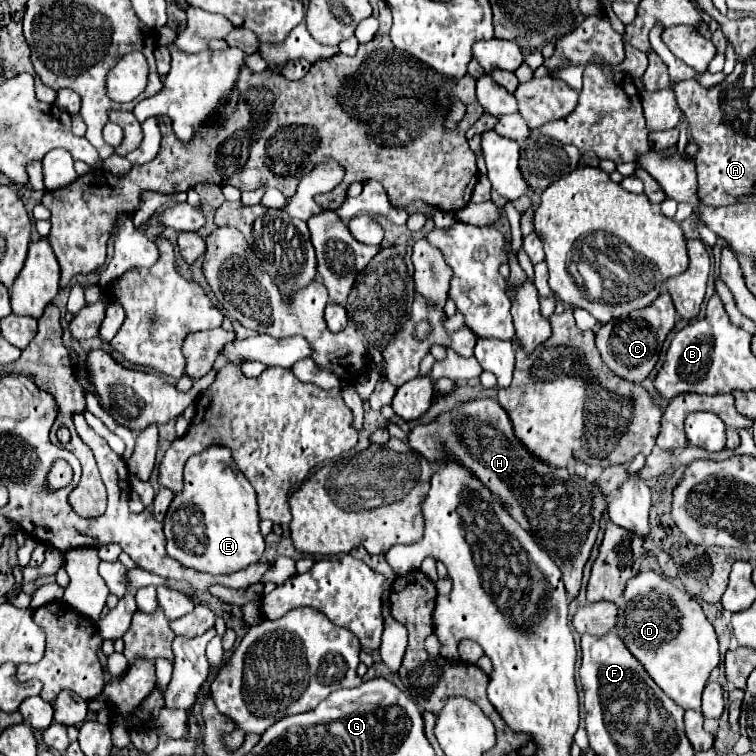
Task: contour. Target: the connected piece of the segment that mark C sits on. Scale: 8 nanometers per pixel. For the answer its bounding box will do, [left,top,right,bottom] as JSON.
[597,292,677,382]

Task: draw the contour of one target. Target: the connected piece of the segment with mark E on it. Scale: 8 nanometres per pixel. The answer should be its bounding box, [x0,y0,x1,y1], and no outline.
[163,446,265,576]

